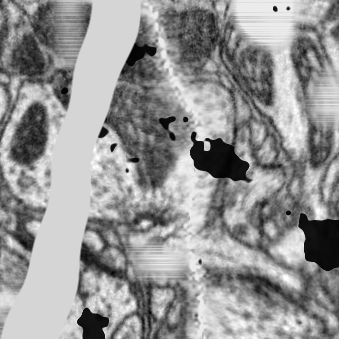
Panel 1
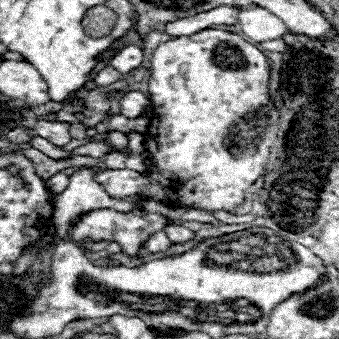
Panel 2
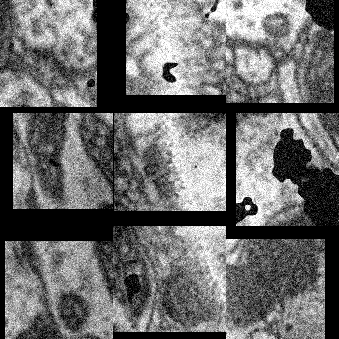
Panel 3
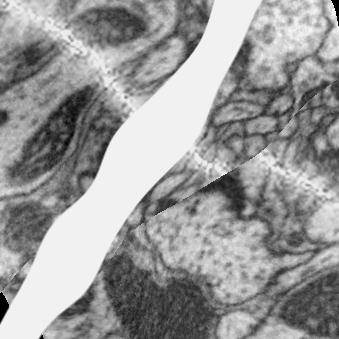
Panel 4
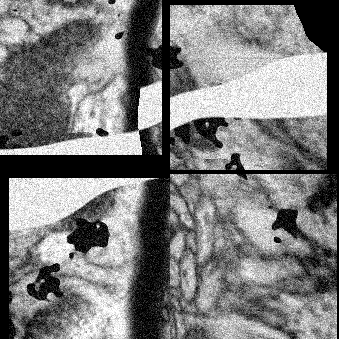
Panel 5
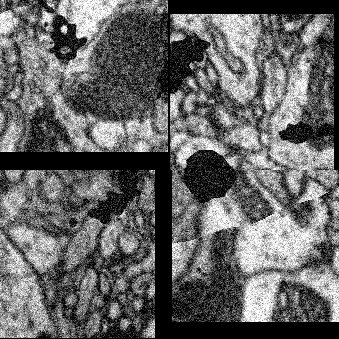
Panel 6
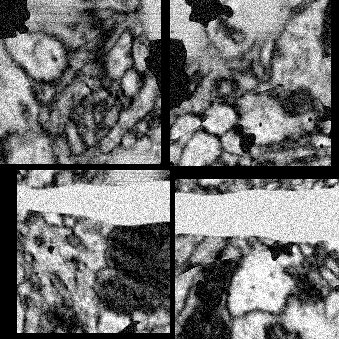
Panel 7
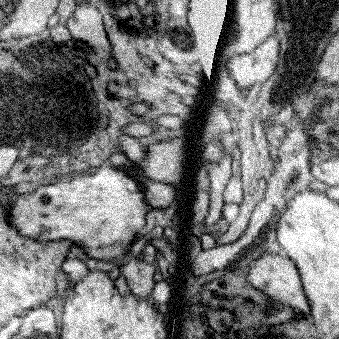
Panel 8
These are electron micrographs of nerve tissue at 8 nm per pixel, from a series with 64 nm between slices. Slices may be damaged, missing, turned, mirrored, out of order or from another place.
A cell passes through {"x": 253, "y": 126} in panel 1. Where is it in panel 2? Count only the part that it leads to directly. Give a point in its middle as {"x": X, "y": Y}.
{"x": 178, "y": 232}

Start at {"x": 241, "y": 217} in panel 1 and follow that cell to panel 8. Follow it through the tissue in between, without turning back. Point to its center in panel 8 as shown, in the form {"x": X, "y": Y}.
{"x": 276, "y": 276}

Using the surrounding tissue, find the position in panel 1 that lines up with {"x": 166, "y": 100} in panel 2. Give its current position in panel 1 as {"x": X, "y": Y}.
{"x": 131, "y": 202}

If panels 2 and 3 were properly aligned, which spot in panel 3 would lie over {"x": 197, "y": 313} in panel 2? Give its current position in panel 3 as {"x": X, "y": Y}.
{"x": 56, "y": 273}

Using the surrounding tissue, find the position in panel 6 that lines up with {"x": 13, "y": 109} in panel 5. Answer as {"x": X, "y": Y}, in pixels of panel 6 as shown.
{"x": 149, "y": 84}

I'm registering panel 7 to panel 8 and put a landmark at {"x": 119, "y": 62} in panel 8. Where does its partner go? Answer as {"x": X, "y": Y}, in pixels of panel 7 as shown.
{"x": 80, "y": 279}

